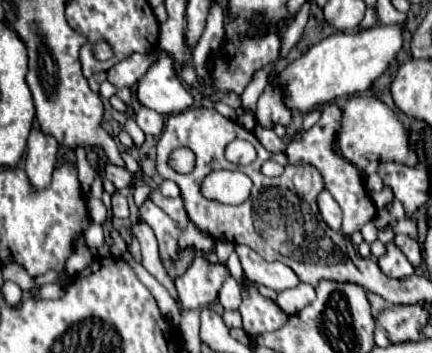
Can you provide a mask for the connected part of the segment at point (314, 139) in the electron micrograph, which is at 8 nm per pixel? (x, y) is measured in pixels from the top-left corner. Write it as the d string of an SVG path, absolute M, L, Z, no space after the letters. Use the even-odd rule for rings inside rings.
M327 105L323 109L323 113L321 113L321 119L309 131L305 131L301 135L295 135L293 141L289 141L287 157L289 157L289 163L309 163L323 175L325 189L331 191L331 195L335 197L335 201L339 203L339 207L343 211L343 227L341 227L341 231L345 235L351 235L351 233L359 231L365 223L375 219L377 207L375 207L373 199L369 197L369 193L363 189L365 185L363 185L359 169L331 149L331 145L337 139L339 121L341 121L339 105Z

